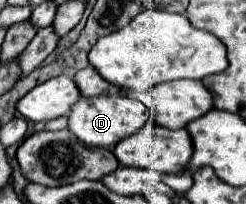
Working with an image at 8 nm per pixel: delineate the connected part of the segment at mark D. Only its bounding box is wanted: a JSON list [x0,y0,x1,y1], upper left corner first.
[68,96,152,148]

